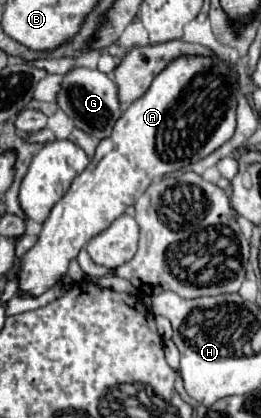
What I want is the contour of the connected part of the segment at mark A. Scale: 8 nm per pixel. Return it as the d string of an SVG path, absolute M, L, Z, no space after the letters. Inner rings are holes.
M217 54L179 56L171 60L155 76L149 90L121 114L111 136L99 142L89 166L53 206L49 218L43 222L37 244L23 258L19 290L39 296L55 286L89 238L105 230L127 206L133 206L155 176L165 176L199 162L225 144L235 132L237 88L237 74Z

